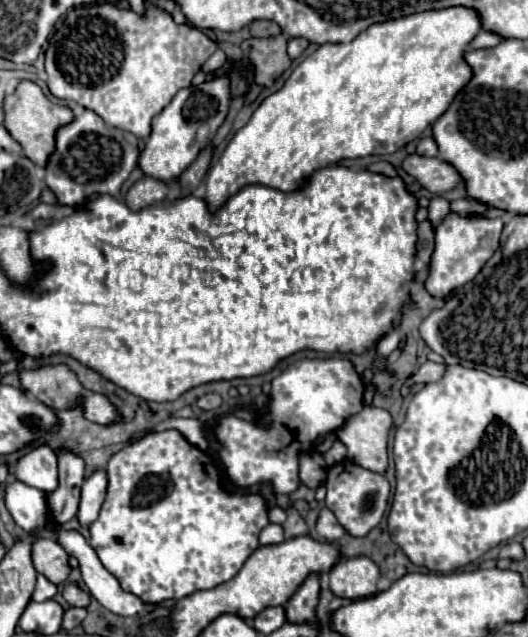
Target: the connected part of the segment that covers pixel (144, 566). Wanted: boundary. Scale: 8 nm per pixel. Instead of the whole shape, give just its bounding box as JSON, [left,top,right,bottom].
[89,429,269,605]

